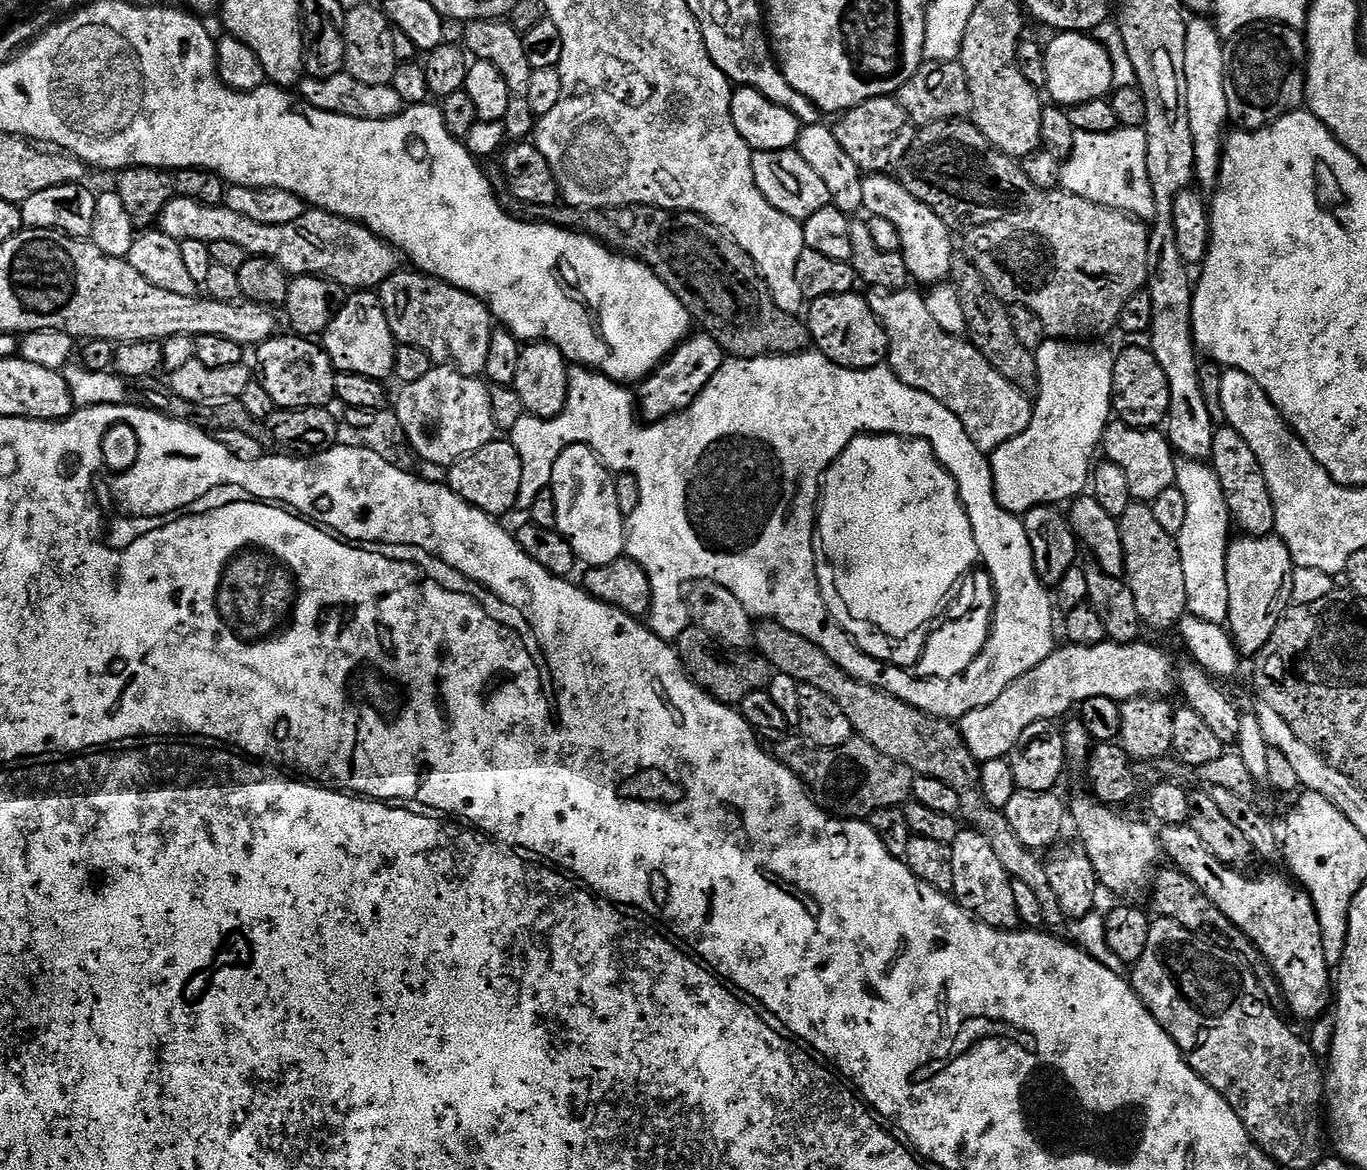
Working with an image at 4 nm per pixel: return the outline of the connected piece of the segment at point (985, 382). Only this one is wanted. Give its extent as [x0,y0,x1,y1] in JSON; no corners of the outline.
[866,290,1034,454]

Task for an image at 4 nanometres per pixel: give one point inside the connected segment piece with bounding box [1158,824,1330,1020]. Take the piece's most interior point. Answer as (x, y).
(1277, 916)

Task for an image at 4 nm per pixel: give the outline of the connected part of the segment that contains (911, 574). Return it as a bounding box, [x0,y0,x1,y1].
[809,428,981,634]

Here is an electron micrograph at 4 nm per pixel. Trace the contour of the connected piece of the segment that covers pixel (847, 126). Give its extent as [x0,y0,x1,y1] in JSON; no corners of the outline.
[834,96,916,174]

